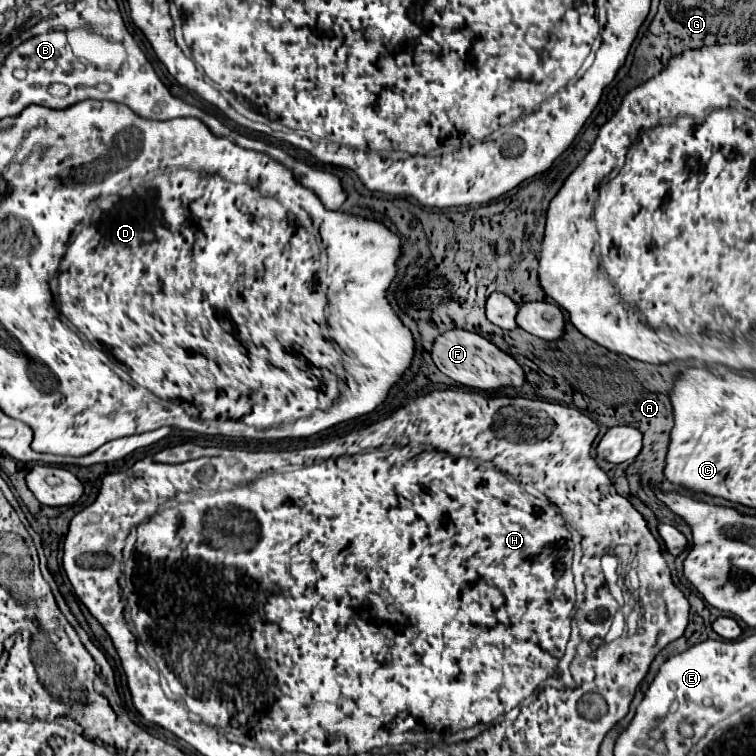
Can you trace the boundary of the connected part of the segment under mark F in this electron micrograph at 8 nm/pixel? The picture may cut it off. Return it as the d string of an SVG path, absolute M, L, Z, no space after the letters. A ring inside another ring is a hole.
M450 329L434 339L430 355L432 355L434 365L444 375L472 389L498 389L498 387L508 387L508 385L520 387L524 383L522 367L510 355L502 353L496 345L480 337L478 333L470 333L464 329Z

